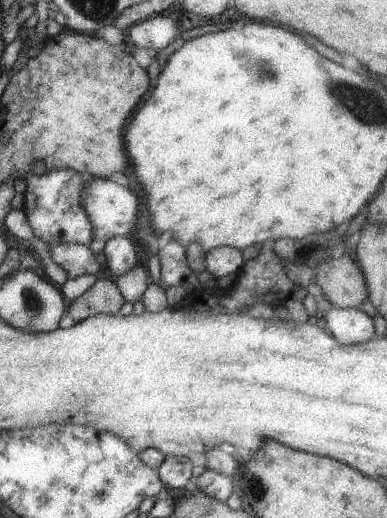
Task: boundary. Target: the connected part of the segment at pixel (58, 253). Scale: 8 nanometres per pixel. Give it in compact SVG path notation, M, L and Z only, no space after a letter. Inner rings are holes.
M57 244L51 246L51 258L66 273L68 278L78 278L87 274L99 273L101 265L87 244Z

